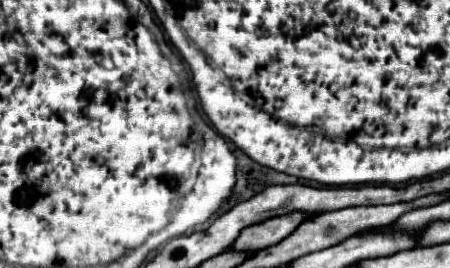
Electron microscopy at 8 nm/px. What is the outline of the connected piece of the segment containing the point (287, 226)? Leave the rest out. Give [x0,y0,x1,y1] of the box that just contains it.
[229,212,315,252]

